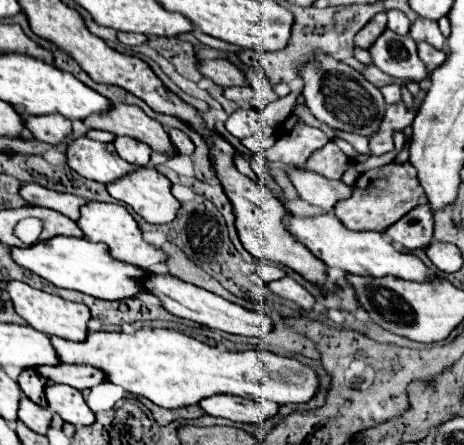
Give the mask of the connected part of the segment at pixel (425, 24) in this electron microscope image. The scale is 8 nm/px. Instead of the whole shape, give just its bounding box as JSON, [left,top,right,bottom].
[410,18,446,50]

